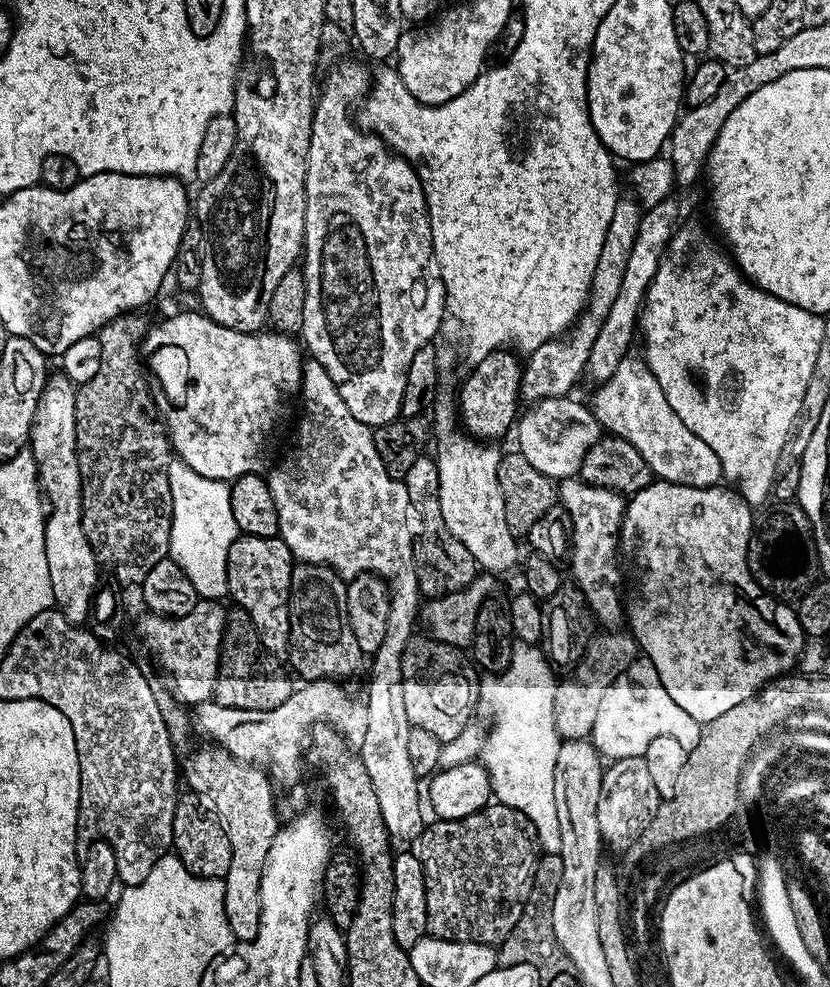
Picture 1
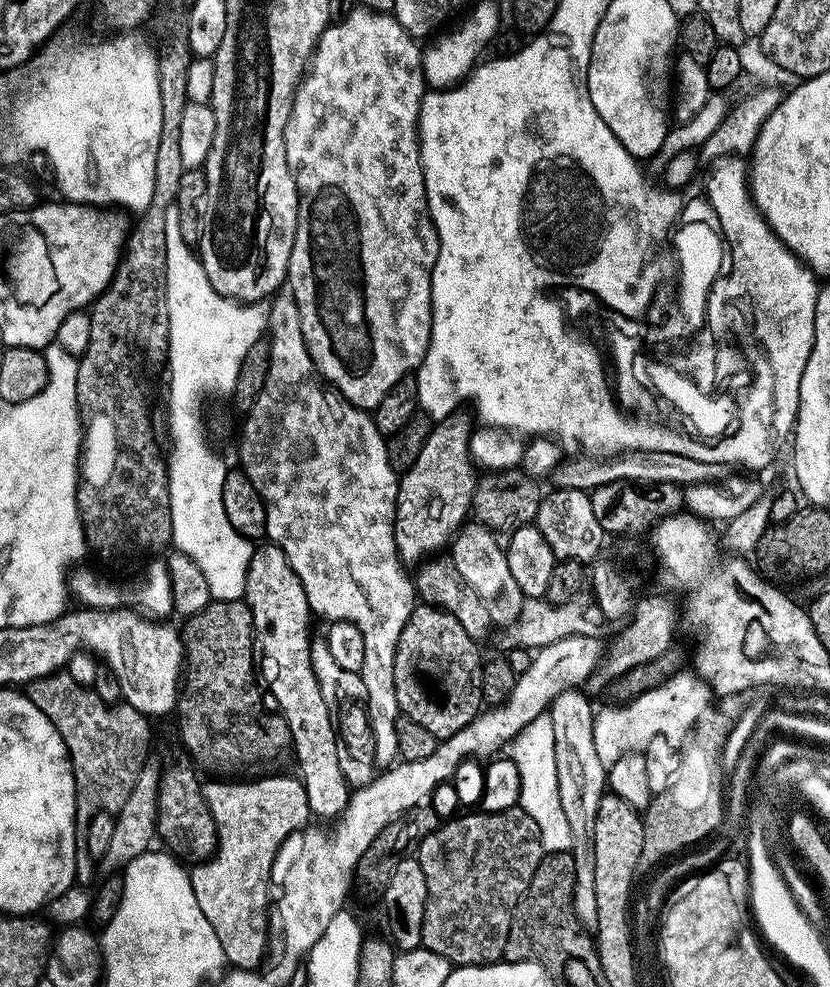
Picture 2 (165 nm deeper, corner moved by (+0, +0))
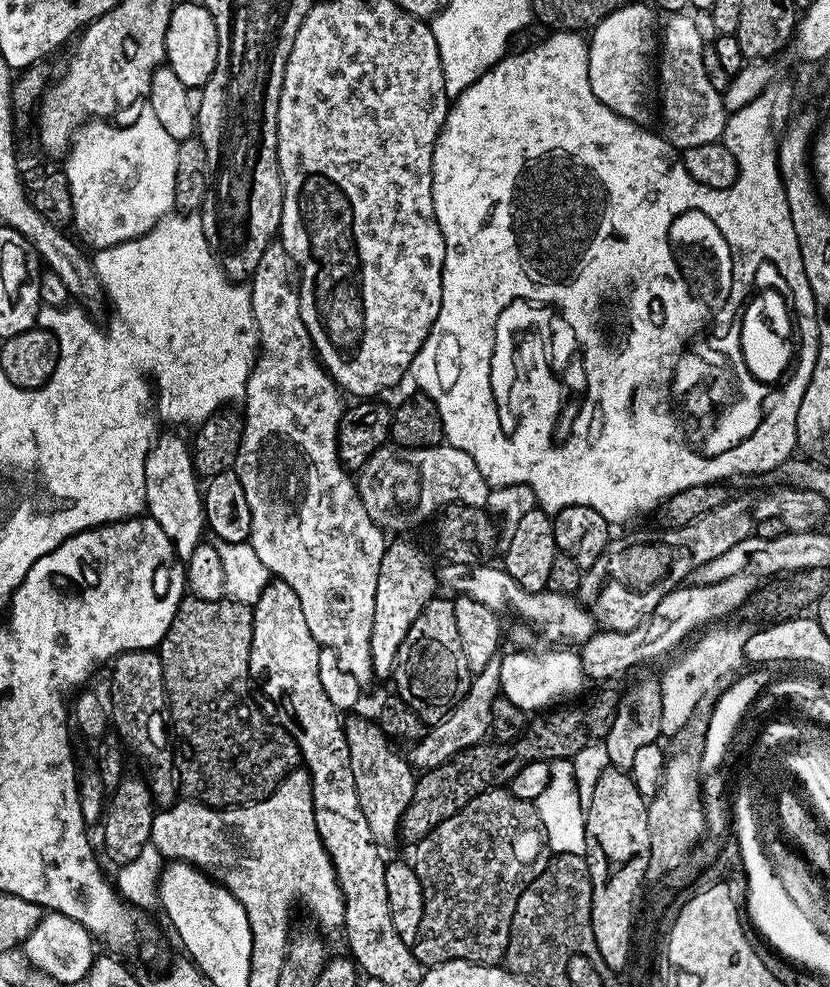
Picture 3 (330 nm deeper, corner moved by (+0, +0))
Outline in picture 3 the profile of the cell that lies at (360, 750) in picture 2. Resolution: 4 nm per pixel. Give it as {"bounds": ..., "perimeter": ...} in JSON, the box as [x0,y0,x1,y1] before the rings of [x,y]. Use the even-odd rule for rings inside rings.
{"bounds":[343,716,417,844],"perimeter":[[[356,716],[343,725],[344,733],[350,746],[350,766],[354,774],[354,786],[358,790],[358,802],[366,822],[370,825],[370,834],[377,844],[397,843],[400,834],[400,820],[412,801],[416,789],[417,777],[414,769],[403,755],[395,752],[393,741],[385,736],[379,723],[363,720]]]}

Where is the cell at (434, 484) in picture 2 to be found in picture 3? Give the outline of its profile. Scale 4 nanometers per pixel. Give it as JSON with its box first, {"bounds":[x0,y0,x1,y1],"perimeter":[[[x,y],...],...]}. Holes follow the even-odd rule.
{"bounds":[370,538,437,677],"perimeter":[[[396,538],[385,547],[378,570],[378,590],[374,590],[374,626],[370,626],[370,658],[377,677],[391,677],[396,671],[398,650],[414,626],[414,618],[437,595],[437,569],[412,538]]]}

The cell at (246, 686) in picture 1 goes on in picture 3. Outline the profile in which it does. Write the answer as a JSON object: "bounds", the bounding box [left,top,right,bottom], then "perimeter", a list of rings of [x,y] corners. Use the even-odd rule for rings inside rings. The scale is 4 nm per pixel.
{"bounds":[158,594,302,808],"perimeter":[[[191,594],[185,595],[184,599],[181,600],[178,610],[174,614],[174,622],[170,626],[170,630],[166,630],[166,634],[162,638],[162,642],[158,646],[158,651],[160,654],[160,661],[162,662],[162,674],[164,675],[164,689],[168,691],[168,714],[170,717],[170,728],[174,733],[174,752],[178,757],[178,788],[181,793],[189,800],[196,800],[199,804],[208,804],[211,808],[238,808],[241,804],[252,804],[255,800],[264,800],[270,793],[272,793],[278,785],[291,772],[297,771],[301,767],[302,761],[300,759],[300,747],[294,742],[294,738],[287,730],[281,726],[275,719],[267,720],[254,705],[248,701],[248,684],[250,688],[250,677],[248,675],[248,667],[250,666],[250,646],[252,645],[252,608],[249,605],[238,602],[237,600],[229,600],[227,598],[222,600],[203,600],[197,596]]]}

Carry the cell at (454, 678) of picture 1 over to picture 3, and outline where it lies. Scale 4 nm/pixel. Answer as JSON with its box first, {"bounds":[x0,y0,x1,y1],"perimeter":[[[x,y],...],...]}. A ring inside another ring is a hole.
{"bounds":[395,598,474,725],"perimeter":[[[434,598],[424,607],[422,614],[414,618],[414,626],[406,634],[396,659],[395,695],[422,718],[425,725],[437,724],[445,720],[466,698],[466,690],[470,690],[474,673],[466,662],[466,654],[462,654],[462,642],[458,638],[458,626],[454,623],[454,606],[452,600]]]}

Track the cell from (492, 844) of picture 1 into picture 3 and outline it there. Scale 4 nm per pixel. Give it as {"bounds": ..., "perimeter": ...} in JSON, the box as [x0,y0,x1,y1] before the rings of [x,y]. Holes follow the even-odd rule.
{"bounds":[411,786,546,966],"perimeter":[[[504,786],[487,788],[466,802],[458,814],[434,826],[430,834],[415,844],[414,852],[414,867],[424,891],[422,926],[416,943],[411,945],[416,961],[425,966],[451,960],[468,960],[472,964],[489,966],[503,961],[518,898],[546,863],[545,833],[535,803],[518,798]]]}

